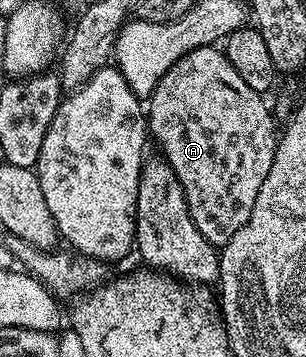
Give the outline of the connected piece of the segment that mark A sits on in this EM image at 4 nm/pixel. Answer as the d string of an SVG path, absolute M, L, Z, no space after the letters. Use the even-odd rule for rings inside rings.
M216 46L200 47L179 57L179 61L175 61L175 65L171 65L171 69L167 69L165 76L147 99L148 134L152 138L153 135L157 138L157 143L161 146L160 154L171 165L171 169L175 169L175 177L179 181L179 185L183 185L187 209L191 213L199 233L203 233L203 237L207 237L207 241L211 241L214 245L223 245L227 241L231 241L231 237L235 237L235 233L239 233L239 229L243 229L243 225L247 225L247 217L251 217L251 209L255 209L255 197L259 197L259 188L262 187L263 181L267 181L267 173L271 173L271 161L275 157L279 131L278 128L273 128L273 115L269 112L268 105L261 99L264 99L262 92L251 89L251 85L246 85L243 77L239 77L239 73L235 73L231 61L227 61L224 50L218 49Z

